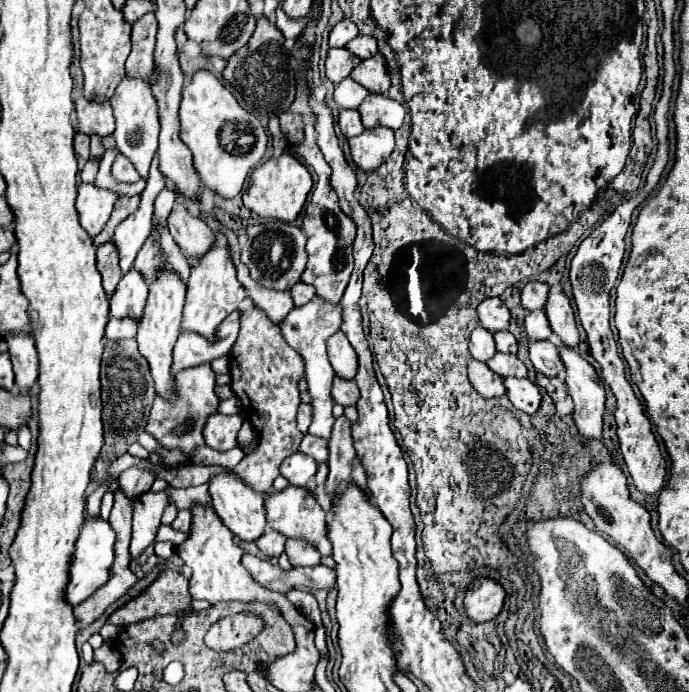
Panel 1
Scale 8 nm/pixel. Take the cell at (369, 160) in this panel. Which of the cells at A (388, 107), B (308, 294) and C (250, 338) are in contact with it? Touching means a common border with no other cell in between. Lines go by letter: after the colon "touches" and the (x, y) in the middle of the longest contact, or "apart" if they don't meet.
A: touches (381, 126)
B: apart
C: apart

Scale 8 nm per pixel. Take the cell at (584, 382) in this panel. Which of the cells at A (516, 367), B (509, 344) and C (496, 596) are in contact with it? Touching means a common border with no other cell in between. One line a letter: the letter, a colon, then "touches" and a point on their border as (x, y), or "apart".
A: apart
B: apart
C: apart

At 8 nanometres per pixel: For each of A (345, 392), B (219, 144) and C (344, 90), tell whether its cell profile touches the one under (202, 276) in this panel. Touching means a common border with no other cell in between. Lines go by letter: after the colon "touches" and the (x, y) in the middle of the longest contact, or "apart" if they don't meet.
A: apart
B: apart
C: apart

